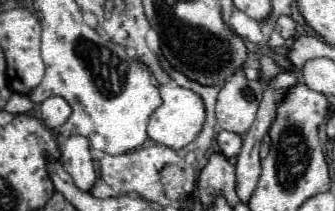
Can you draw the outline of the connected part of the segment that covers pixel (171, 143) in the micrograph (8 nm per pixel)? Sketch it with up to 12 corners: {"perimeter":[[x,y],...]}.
{"perimeter":[[162,84],[148,136],[180,150],[206,120],[194,90]]}

